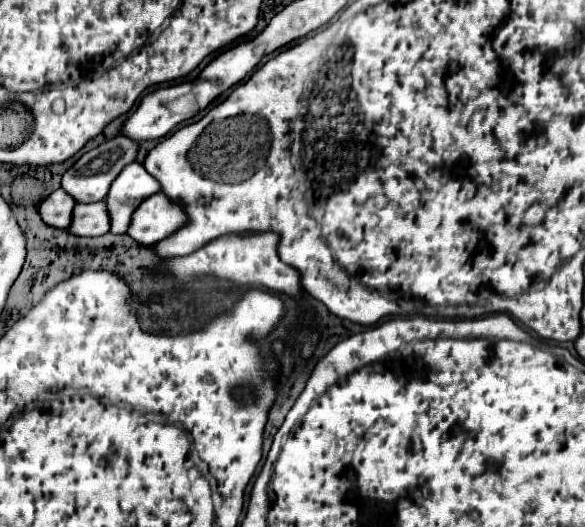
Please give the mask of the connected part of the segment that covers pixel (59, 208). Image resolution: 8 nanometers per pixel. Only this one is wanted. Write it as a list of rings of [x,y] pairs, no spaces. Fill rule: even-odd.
[[[57,189],[55,193],[51,193],[43,203],[41,203],[41,217],[47,225],[53,227],[61,227],[67,229],[71,225],[71,217],[73,217],[73,207],[75,207],[75,199],[65,193],[63,189]]]

